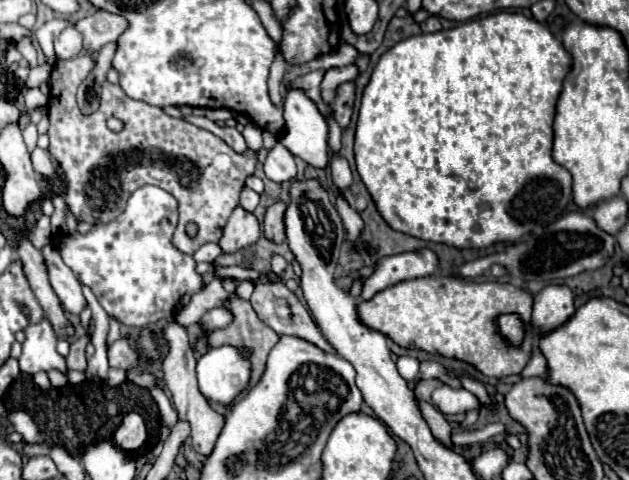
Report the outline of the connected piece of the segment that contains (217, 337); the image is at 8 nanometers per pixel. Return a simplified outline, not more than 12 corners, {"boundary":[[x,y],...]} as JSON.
{"boundary":[[248,300],[226,304],[234,322],[210,332],[210,346],[250,348],[252,380],[260,380],[278,334]]}

